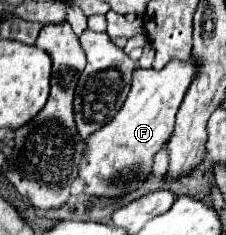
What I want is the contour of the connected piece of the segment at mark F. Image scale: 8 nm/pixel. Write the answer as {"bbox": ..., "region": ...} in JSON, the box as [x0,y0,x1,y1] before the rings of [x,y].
{"bbox":[79,57,195,199],"region":[[[189,57],[187,61],[169,61],[159,71],[135,69],[131,91],[121,111],[87,141],[85,163],[79,171],[79,177],[85,183],[85,195],[119,199],[141,189],[141,185],[151,177],[155,153],[169,141],[173,133],[175,115],[195,73],[195,57]]]}

